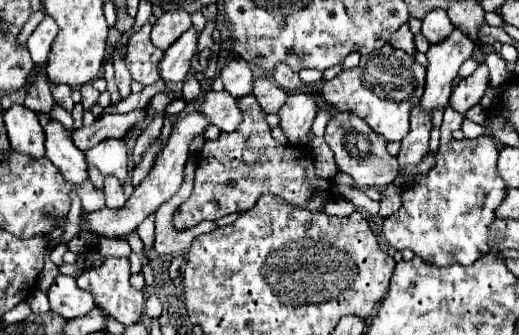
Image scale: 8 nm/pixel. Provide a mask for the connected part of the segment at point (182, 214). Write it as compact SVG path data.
M254 94L240 98L240 110L244 110L244 120L238 130L222 132L218 140L208 140L200 150L192 196L174 214L174 226L178 230L192 228L204 220L218 220L232 212L250 210L262 194L280 196L312 212L324 210L326 202L334 198L334 182L316 176L308 146L282 146L272 138L266 112Z

